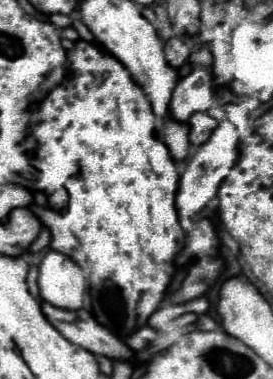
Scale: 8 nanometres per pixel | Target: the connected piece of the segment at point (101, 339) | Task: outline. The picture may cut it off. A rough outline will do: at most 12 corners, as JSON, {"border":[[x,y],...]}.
{"border":[[41,304],[73,344],[115,360],[133,352],[89,310]]}

